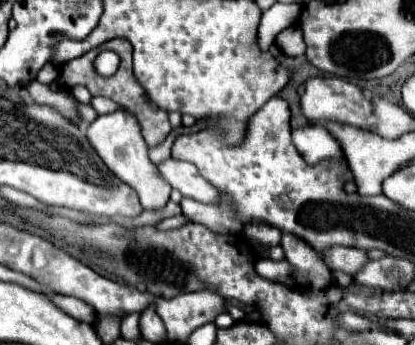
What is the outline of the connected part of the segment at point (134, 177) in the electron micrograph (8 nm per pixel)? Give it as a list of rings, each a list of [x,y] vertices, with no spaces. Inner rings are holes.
[[[120,109],[110,115],[100,115],[94,123],[90,123],[86,137],[90,139],[94,151],[98,151],[102,163],[106,163],[106,167],[110,167],[110,171],[114,171],[122,183],[134,187],[144,211],[160,211],[168,203],[170,185],[164,179],[158,179],[158,169],[148,159],[148,145],[142,139],[140,125],[130,113]]]

